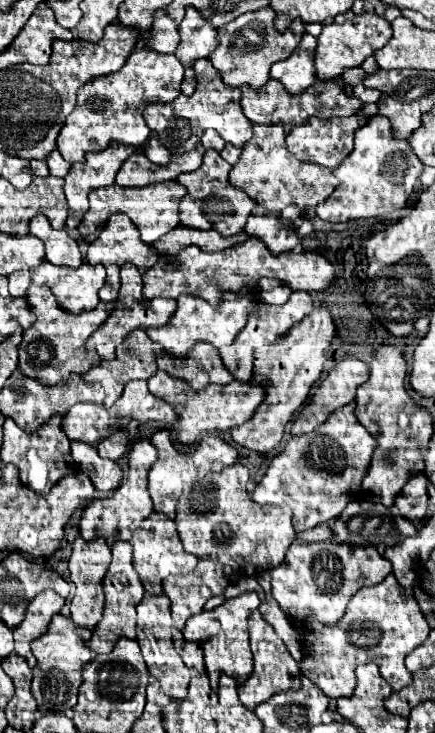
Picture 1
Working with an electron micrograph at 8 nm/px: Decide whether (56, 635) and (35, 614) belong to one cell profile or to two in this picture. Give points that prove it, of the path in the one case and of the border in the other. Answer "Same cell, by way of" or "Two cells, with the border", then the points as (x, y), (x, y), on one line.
Two cells, with the border (32, 669), (36, 668), (37, 661), (35, 656), (33, 656), (31, 644), (33, 640), (42, 636), (49, 629), (53, 616), (60, 613)

